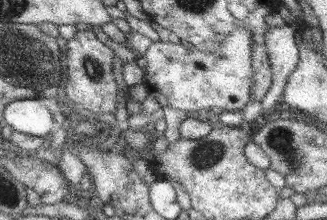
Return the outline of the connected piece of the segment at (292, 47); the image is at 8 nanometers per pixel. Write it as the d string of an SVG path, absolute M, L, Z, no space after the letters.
M284 24L269 28L266 34L267 50L271 56L271 68L274 77L272 87L262 100L263 115L272 116L277 100L282 99L289 78L296 72L300 60L297 31L293 26Z

